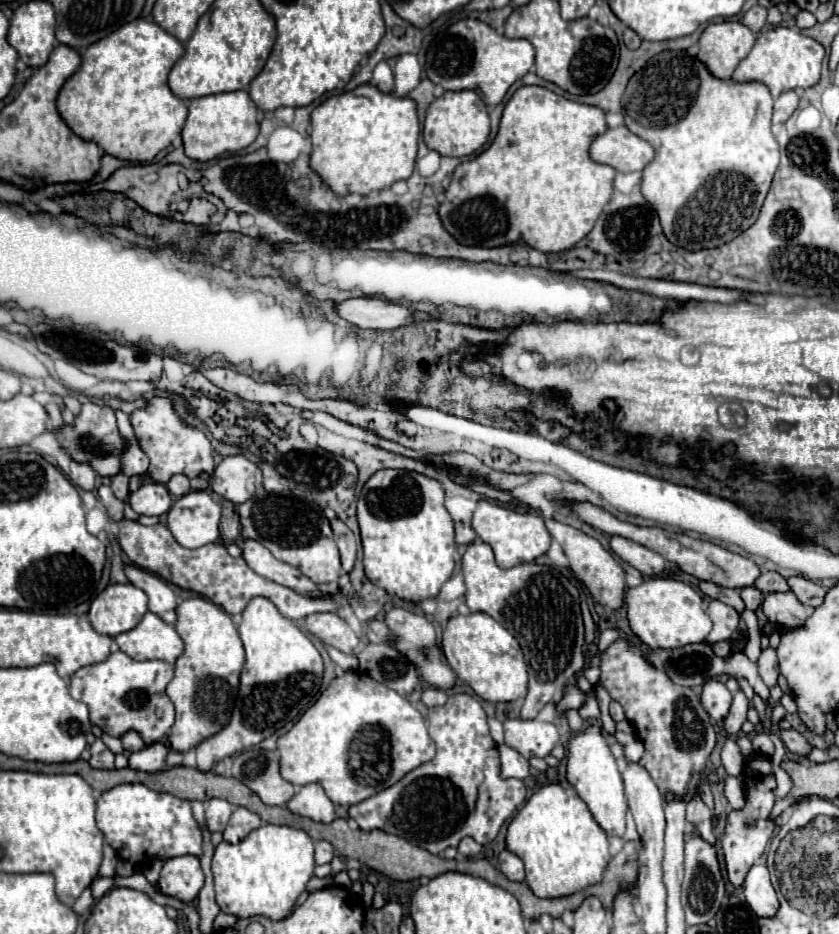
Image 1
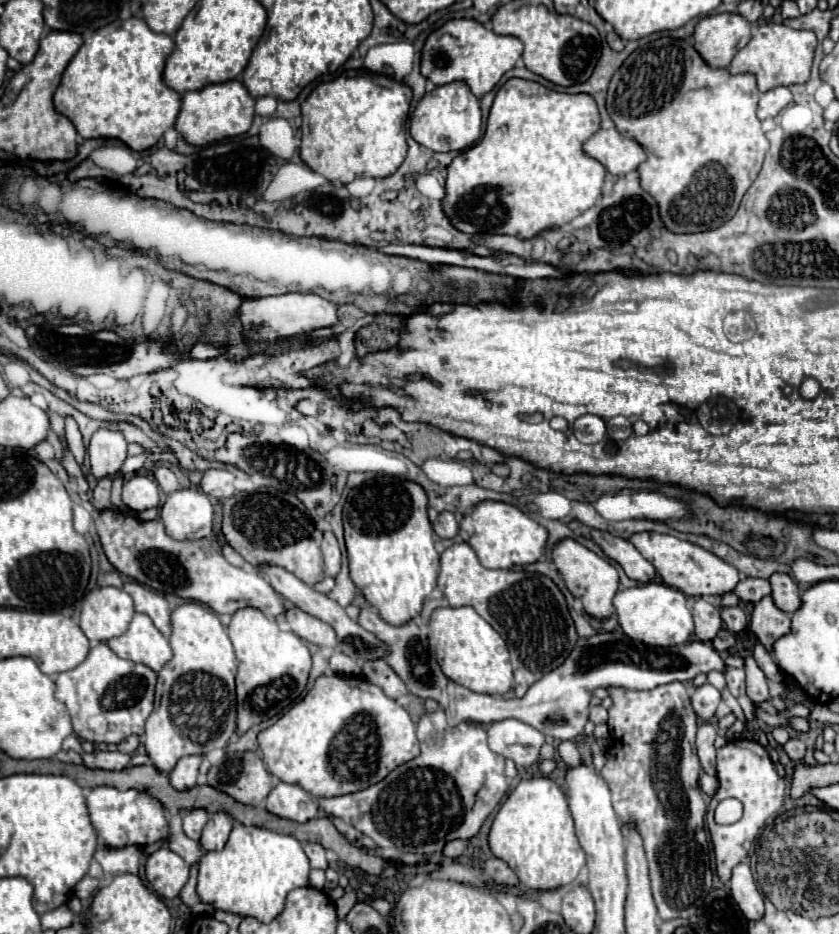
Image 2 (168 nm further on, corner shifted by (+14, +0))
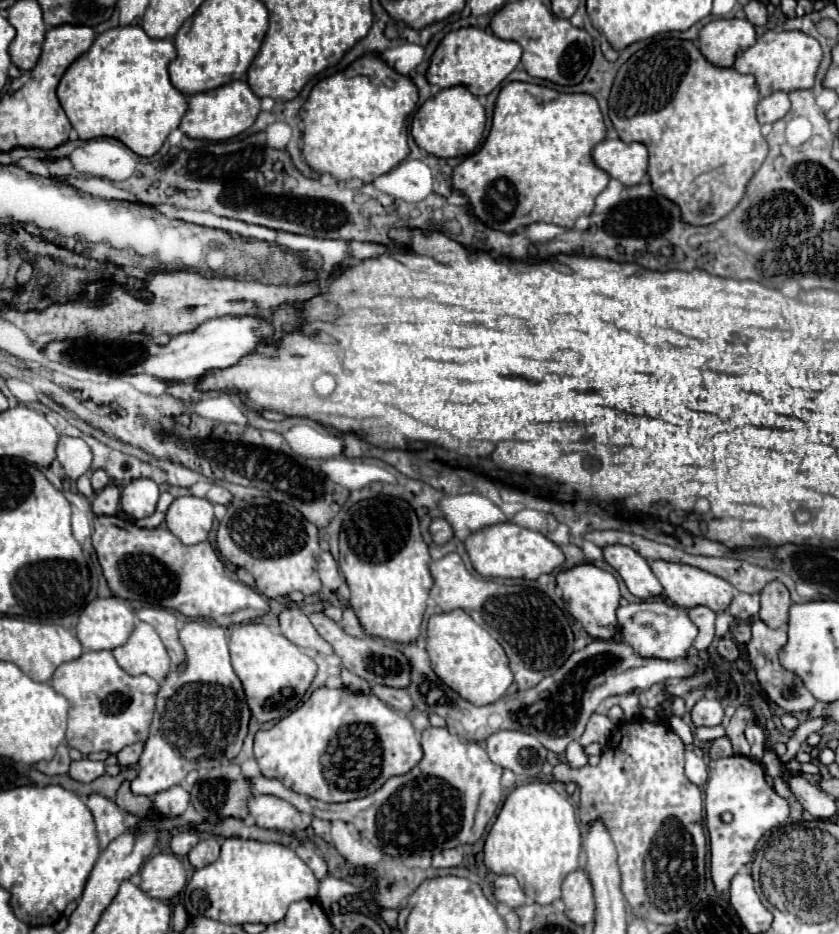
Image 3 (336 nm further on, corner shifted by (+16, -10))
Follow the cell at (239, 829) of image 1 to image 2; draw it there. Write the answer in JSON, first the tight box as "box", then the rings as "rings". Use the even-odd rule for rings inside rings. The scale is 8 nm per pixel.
{"box":[200,811,234,851],"rings":[[[226,811],[212,813],[202,831],[202,837],[200,837],[202,849],[204,851],[220,851],[226,845],[232,827],[234,827],[234,817],[230,813],[226,813]]]}

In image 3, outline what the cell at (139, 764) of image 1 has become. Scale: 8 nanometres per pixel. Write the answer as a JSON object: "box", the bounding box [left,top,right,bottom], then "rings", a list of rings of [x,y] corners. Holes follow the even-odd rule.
{"box":[68,759,104,783],"rings":[[[80,759],[80,761],[72,761],[68,775],[76,781],[82,783],[90,783],[96,777],[104,775],[104,763],[102,761],[92,761],[92,759]]]}

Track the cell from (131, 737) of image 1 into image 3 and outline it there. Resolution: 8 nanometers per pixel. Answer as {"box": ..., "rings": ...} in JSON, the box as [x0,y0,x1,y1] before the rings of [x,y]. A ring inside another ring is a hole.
{"box":[116,743,144,767],"rings":[[[134,743],[134,745],[128,745],[124,747],[122,751],[116,753],[116,759],[118,759],[118,765],[120,767],[132,767],[138,763],[140,755],[142,755],[142,749],[144,749],[144,743]]]}

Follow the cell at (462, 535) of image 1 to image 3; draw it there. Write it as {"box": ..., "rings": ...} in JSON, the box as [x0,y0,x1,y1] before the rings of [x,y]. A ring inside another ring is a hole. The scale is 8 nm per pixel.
{"box":[430,517,452,545],"rings":[[[438,517],[438,519],[434,519],[432,523],[430,523],[430,535],[432,535],[432,541],[436,543],[436,545],[444,545],[444,543],[448,543],[450,539],[452,539],[452,527],[448,525],[448,521],[446,519],[442,519],[442,517]]]}

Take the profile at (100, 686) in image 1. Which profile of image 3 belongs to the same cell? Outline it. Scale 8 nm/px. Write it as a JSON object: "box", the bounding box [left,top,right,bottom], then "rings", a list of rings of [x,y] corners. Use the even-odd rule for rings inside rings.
{"box":[52,651,160,755],"rings":[[[88,651],[60,665],[52,677],[52,687],[70,703],[66,743],[82,755],[96,751],[118,753],[136,741],[148,739],[154,701],[160,689],[158,681],[148,675],[128,675],[118,667],[112,651]]]}

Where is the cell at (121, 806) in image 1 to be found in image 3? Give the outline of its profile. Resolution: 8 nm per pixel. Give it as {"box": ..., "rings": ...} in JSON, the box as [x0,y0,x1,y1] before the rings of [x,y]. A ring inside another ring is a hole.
{"box":[86,795,126,849],"rings":[[[90,795],[86,799],[86,805],[94,815],[100,845],[102,845],[102,849],[106,849],[110,841],[114,841],[120,833],[124,833],[124,829],[126,829],[124,813],[118,809],[118,805],[114,801],[110,801],[108,797],[102,797],[102,795]]]}

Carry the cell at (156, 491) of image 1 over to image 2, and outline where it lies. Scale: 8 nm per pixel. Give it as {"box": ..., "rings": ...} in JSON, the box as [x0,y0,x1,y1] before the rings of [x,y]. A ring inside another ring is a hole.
{"box":[122,475,160,513],"rings":[[[134,475],[124,483],[122,489],[122,503],[132,511],[140,513],[160,505],[160,489],[154,479],[146,475]]]}

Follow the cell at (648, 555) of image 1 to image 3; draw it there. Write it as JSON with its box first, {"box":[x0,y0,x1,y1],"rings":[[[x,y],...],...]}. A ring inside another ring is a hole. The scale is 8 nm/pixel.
{"box":[604,545,662,599],"rings":[[[626,545],[604,547],[604,559],[610,563],[624,579],[628,591],[638,599],[652,599],[662,595],[662,585],[650,569],[650,563]]]}

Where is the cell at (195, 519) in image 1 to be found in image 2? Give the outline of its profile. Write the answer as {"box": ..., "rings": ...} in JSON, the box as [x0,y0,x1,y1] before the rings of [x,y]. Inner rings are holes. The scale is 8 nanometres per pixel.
{"box":[160,489,214,539],"rings":[[[180,489],[168,495],[160,507],[160,521],[172,539],[202,539],[212,535],[214,509],[200,489]]]}

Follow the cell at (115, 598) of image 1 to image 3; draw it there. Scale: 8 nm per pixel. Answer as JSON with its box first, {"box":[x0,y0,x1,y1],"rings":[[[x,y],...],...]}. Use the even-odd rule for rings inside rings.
{"box":[76,599,134,651],"rings":[[[94,599],[86,605],[76,625],[76,637],[84,651],[116,649],[124,645],[134,631],[134,611],[122,599]]]}

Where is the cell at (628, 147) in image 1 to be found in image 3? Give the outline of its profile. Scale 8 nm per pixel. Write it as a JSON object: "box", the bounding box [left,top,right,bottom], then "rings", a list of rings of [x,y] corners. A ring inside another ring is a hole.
{"box":[592,139,648,185],"rings":[[[606,139],[592,151],[594,163],[624,185],[638,185],[648,171],[648,149],[644,143]]]}

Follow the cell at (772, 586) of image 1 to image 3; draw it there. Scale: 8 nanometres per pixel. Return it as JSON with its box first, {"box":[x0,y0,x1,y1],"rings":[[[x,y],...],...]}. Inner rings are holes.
{"box":[728,593,760,621],"rings":[[[738,593],[728,607],[728,613],[734,619],[740,619],[740,621],[756,617],[758,611],[760,611],[760,597],[758,595],[748,595],[748,593]]]}

